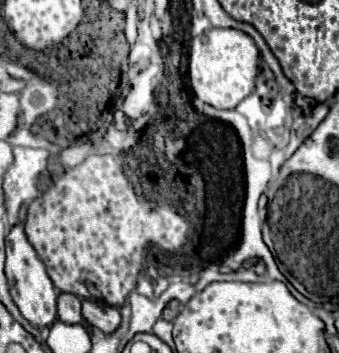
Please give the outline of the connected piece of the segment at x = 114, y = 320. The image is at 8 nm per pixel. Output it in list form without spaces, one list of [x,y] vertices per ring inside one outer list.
[[[82,300],[82,316],[88,320],[90,326],[102,330],[104,334],[112,334],[122,322],[120,312],[116,308],[98,304],[94,300]]]

